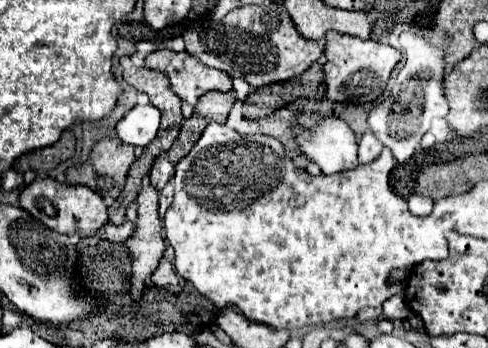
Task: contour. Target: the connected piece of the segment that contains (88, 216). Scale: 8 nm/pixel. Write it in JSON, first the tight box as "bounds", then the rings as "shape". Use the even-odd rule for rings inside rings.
{"bounds":[19,176,107,238],"shape":[[[37,176],[33,184],[23,188],[19,202],[31,216],[59,234],[79,234],[81,238],[89,238],[107,224],[107,208],[97,192],[91,192],[87,186],[61,184],[49,176]]]}

